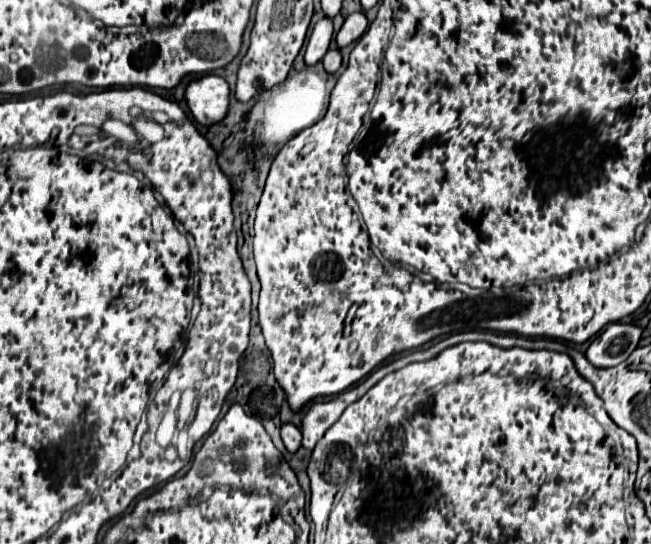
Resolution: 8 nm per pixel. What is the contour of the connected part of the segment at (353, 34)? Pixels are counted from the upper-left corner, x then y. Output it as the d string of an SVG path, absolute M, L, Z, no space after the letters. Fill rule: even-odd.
M356 11L356 13L348 15L346 21L344 21L344 25L342 25L342 29L336 35L338 47L346 47L352 41L360 39L362 33L366 31L366 27L368 27L368 21L366 21L366 15L362 11Z

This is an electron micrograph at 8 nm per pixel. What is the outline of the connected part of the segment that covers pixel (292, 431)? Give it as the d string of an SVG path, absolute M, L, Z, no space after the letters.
M292 423L282 425L282 441L290 453L296 453L302 447L302 433Z

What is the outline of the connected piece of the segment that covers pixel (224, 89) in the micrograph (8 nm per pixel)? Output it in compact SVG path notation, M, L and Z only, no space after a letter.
M218 75L196 79L186 89L186 101L200 125L210 127L214 123L220 123L226 117L230 105L228 83Z

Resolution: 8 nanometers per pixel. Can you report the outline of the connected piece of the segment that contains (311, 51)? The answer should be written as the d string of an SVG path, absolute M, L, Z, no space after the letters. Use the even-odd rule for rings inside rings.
M324 17L314 25L314 31L312 31L308 47L306 47L306 57L304 57L306 65L316 65L318 61L322 61L322 57L326 55L326 51L330 47L332 33L334 33L334 25L332 25L330 17Z

